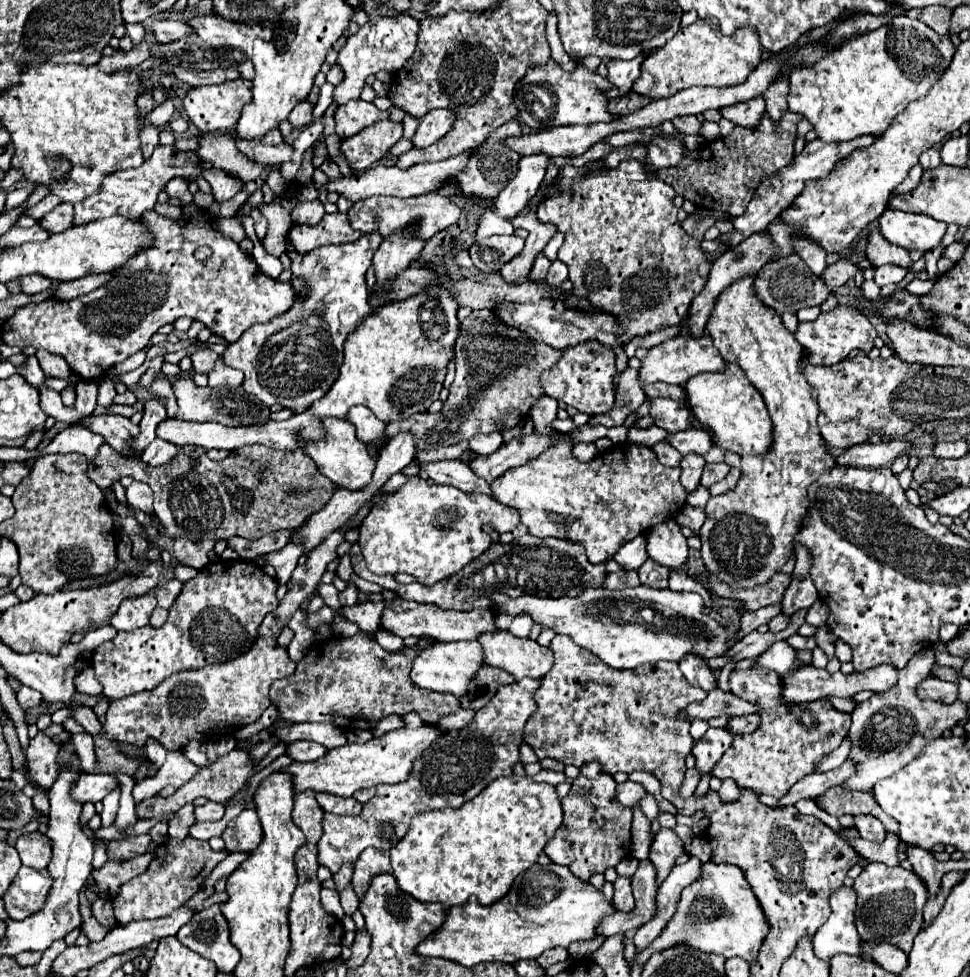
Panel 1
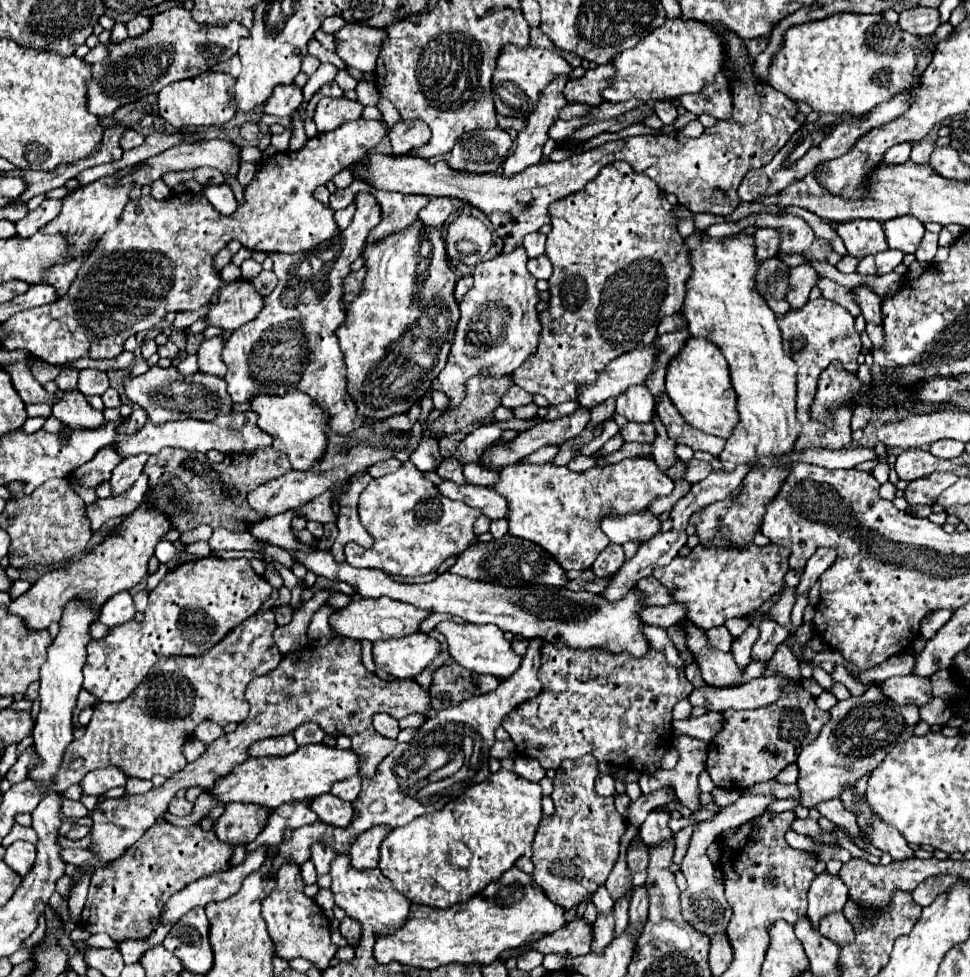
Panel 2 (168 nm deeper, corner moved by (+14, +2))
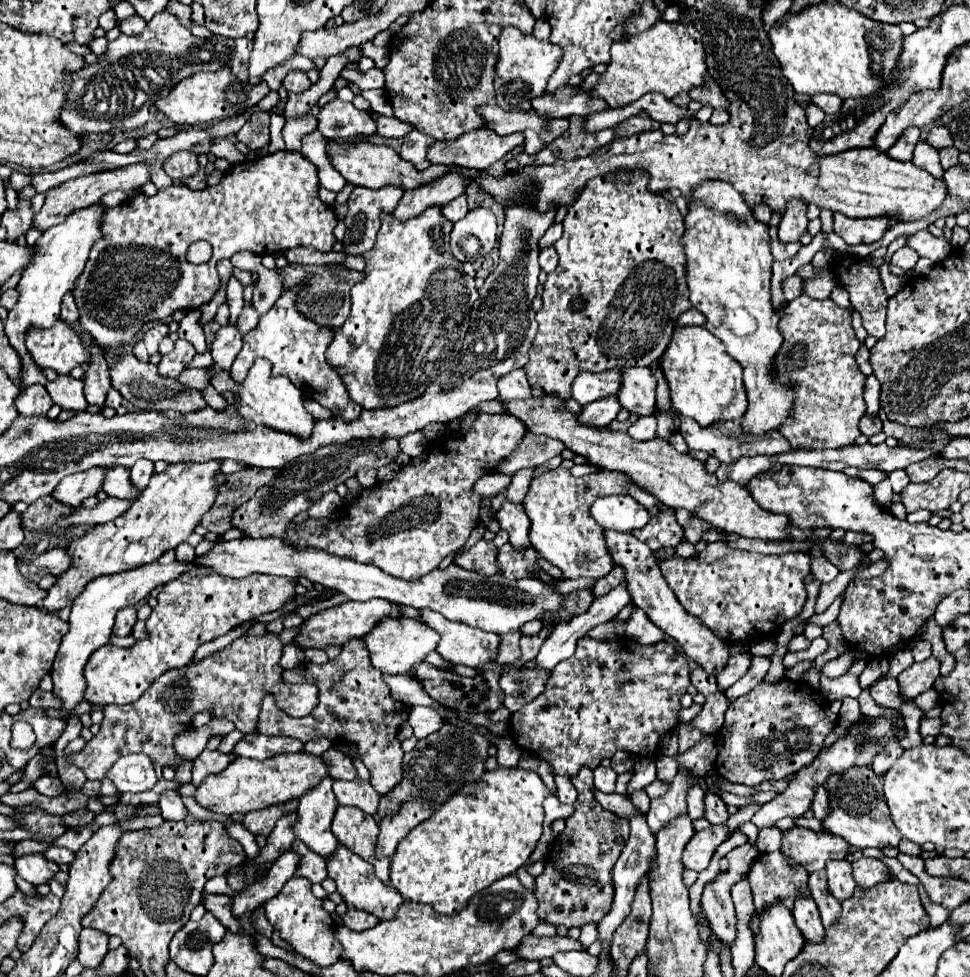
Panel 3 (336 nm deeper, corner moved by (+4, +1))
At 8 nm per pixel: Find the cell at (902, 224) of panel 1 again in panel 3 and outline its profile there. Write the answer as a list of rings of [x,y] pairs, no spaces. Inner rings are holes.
[[[920,230],[916,234],[906,236],[906,244],[912,250],[916,250],[920,256],[926,256],[926,258],[930,258],[934,262],[944,260],[952,252],[952,246],[944,238],[932,236],[928,230]]]

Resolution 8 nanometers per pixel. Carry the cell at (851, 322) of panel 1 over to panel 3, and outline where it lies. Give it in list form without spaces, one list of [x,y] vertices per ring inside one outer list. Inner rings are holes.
[[[798,296],[780,310],[780,332],[784,334],[784,344],[776,354],[776,378],[796,390],[794,412],[784,422],[780,430],[794,450],[816,450],[816,448],[840,448],[854,444],[860,436],[858,420],[866,412],[864,402],[864,384],[866,376],[856,364],[856,352],[862,342],[858,342],[854,328],[850,324],[850,312],[838,306],[834,300],[814,300],[810,296]]]

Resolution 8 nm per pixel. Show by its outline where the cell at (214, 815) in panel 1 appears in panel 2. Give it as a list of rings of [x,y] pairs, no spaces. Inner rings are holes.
[[[174,797],[174,799],[170,801],[170,805],[168,805],[168,813],[176,815],[176,817],[186,817],[186,815],[192,813],[192,807],[194,807],[194,805],[192,805],[188,799],[178,799],[178,797]]]

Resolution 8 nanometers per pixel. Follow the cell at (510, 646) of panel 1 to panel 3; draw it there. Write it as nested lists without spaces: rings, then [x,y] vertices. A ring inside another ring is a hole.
[[[420,612],[422,622],[426,622],[432,630],[440,634],[440,644],[436,650],[444,660],[464,664],[470,668],[480,668],[484,664],[494,662],[494,658],[498,656],[500,636],[466,624],[450,622],[448,618],[436,612]]]

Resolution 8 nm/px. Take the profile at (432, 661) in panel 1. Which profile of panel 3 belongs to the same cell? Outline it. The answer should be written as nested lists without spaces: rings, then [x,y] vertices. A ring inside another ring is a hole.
[[[402,618],[402,620],[382,620],[368,636],[364,636],[364,642],[368,644],[370,650],[370,660],[374,668],[386,674],[412,674],[414,666],[426,660],[430,652],[438,648],[440,636],[428,628],[424,622],[412,620],[412,618]]]

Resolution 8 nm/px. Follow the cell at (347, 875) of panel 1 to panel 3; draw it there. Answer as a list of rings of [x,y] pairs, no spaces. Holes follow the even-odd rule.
[[[324,780],[320,788],[312,788],[312,792],[300,796],[298,802],[298,820],[292,824],[296,840],[302,840],[312,852],[330,860],[340,846],[330,830],[334,810],[338,808],[336,796],[332,792],[332,780]]]

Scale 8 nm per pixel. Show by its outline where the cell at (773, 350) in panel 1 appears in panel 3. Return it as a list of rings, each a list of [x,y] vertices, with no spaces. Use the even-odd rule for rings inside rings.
[[[708,182],[708,184],[702,184],[700,188],[694,190],[694,202],[688,206],[688,214],[684,216],[684,224],[686,224],[686,232],[684,232],[684,238],[682,238],[682,248],[686,252],[686,258],[688,258],[688,264],[686,264],[686,278],[688,278],[688,288],[690,288],[690,302],[692,306],[702,312],[706,316],[706,330],[710,330],[716,338],[720,338],[724,344],[726,344],[726,350],[730,352],[730,356],[734,360],[740,362],[740,366],[744,368],[744,388],[746,388],[746,396],[748,396],[748,410],[744,412],[742,416],[742,432],[746,436],[762,436],[770,430],[780,430],[780,426],[784,424],[784,420],[788,420],[788,416],[792,414],[794,410],[794,388],[792,386],[786,386],[786,384],[780,384],[774,376],[774,358],[784,342],[784,336],[778,328],[780,324],[780,314],[774,310],[772,302],[770,302],[770,278],[772,278],[772,262],[774,262],[774,256],[770,252],[770,234],[768,234],[768,226],[762,224],[762,222],[756,222],[754,216],[752,216],[752,210],[744,206],[744,200],[742,196],[730,186],[730,184],[724,184],[724,182]]]

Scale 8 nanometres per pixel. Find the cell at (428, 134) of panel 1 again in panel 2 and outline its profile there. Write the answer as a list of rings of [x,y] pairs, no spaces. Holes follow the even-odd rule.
[[[398,121],[388,131],[394,155],[410,155],[410,151],[422,147],[430,139],[430,127],[424,121]]]

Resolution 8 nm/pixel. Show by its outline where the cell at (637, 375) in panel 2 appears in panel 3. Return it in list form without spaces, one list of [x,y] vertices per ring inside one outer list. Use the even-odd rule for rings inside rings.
[[[610,368],[598,374],[582,372],[572,384],[572,398],[586,406],[606,396],[616,396],[622,386],[622,368]]]

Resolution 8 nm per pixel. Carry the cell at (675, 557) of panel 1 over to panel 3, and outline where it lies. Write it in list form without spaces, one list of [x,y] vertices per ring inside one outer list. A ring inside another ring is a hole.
[[[632,496],[600,498],[592,504],[590,512],[602,528],[616,530],[616,532],[640,530],[650,522],[648,510],[640,506]]]

